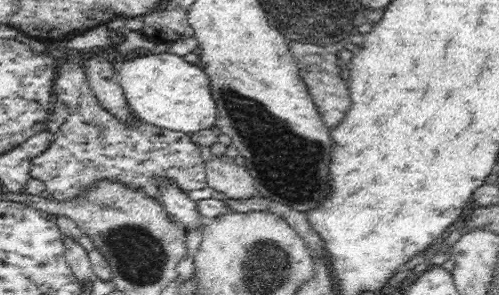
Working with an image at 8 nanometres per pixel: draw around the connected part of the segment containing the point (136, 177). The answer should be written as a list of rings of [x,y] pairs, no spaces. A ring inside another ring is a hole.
[[[60,62],[53,92],[56,93],[59,101],[69,106],[70,114],[60,127],[60,132],[54,136],[53,143],[39,156],[31,159],[30,170],[31,177],[43,182],[45,190],[51,194],[52,198],[61,202],[77,198],[95,182],[104,179],[142,190],[145,196],[155,200],[159,200],[157,179],[171,179],[185,193],[205,189],[208,186],[206,163],[201,159],[200,148],[191,141],[190,134],[145,123],[136,115],[131,120],[131,124],[119,118],[114,120],[109,110],[101,105],[101,101],[93,95],[90,88],[85,66]]]

